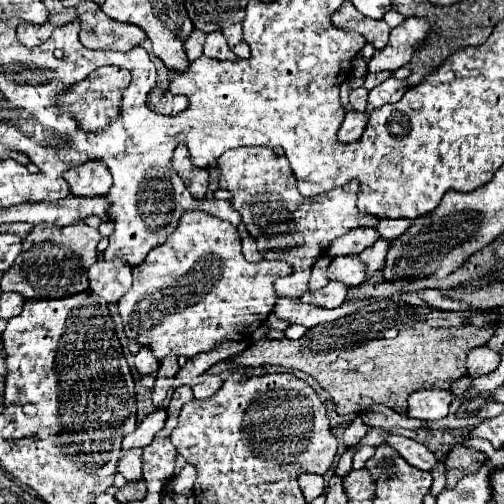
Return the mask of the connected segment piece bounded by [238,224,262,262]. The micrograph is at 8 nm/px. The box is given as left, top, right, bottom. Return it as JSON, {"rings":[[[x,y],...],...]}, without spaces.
{"rings":[[[242,224],[238,226],[238,230],[240,230],[240,234],[242,234],[242,252],[244,252],[244,258],[246,258],[248,262],[260,262],[262,256],[260,256],[260,252],[256,250],[256,240],[246,232],[246,228],[244,228]]]}

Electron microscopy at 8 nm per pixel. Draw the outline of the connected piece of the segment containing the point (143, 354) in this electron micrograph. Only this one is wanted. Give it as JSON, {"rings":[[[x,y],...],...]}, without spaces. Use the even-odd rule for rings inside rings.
{"rings":[[[142,346],[140,352],[138,352],[136,358],[134,358],[134,366],[136,366],[136,370],[138,370],[140,374],[150,374],[150,376],[154,376],[154,374],[158,372],[158,368],[160,368],[160,362],[154,358],[152,350],[148,350],[146,346]]]}

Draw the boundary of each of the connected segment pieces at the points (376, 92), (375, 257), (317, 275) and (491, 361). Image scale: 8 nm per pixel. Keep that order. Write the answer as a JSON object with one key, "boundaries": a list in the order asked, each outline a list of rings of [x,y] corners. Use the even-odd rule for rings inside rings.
{"boundaries":[[[[388,78],[386,82],[382,82],[380,86],[376,86],[374,90],[370,90],[368,96],[368,104],[372,108],[382,108],[384,104],[394,104],[398,102],[404,92],[408,90],[408,82],[406,80],[398,80],[398,78]]],[[[380,238],[374,246],[370,246],[370,250],[364,250],[364,252],[358,256],[358,258],[362,258],[362,264],[366,266],[366,280],[372,278],[372,276],[382,268],[386,250],[390,248],[388,244],[390,244],[390,242],[386,242],[386,240]]],[[[318,256],[314,266],[312,266],[312,278],[310,278],[310,292],[316,292],[320,288],[324,288],[326,282],[326,266],[330,264],[328,256]]],[[[480,346],[480,348],[474,348],[474,350],[468,354],[466,374],[472,376],[472,378],[478,378],[478,376],[490,374],[492,370],[496,370],[498,364],[500,364],[500,354],[494,352],[492,348]]]]}

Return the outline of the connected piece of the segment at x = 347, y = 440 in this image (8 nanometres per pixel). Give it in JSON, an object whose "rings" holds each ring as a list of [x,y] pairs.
{"rings":[[[356,418],[356,420],[346,428],[342,440],[344,440],[344,444],[346,444],[348,448],[354,448],[366,434],[368,434],[368,426],[366,426],[360,418]]]}

